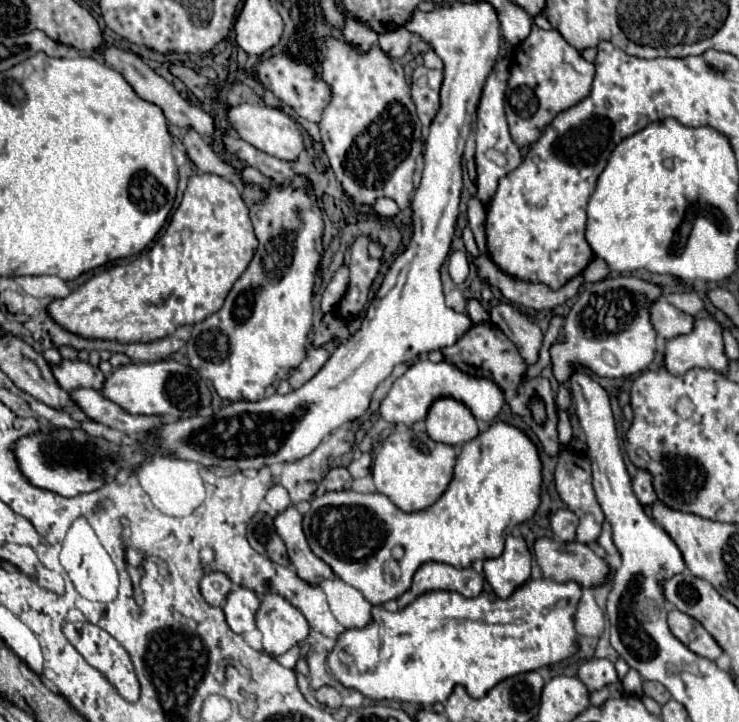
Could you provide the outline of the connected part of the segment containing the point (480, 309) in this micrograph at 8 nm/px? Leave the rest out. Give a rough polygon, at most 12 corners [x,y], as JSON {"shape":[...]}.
{"shape":[[476,300],[466,302],[466,314],[472,324],[490,322],[490,314]]}

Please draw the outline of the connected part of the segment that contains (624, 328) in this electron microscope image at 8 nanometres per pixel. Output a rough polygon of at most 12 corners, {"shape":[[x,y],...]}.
{"shape":[[610,276],[580,292],[550,346],[558,408],[580,368],[648,368],[660,284]]}

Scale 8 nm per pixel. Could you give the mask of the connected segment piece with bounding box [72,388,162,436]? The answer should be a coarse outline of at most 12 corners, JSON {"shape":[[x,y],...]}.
{"shape":[[78,388],[72,400],[92,418],[126,434],[156,432],[162,416],[136,416],[98,390]]}

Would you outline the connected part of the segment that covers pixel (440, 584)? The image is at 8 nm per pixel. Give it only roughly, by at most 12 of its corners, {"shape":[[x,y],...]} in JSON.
{"shape":[[426,562],[412,588],[398,598],[406,608],[430,590],[452,590],[466,598],[482,592],[482,574]]}

